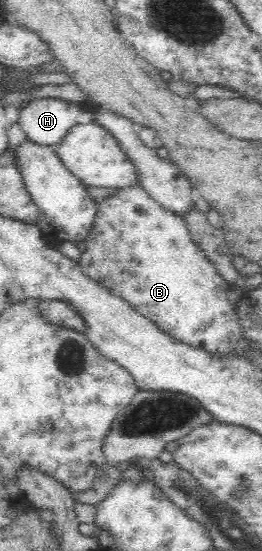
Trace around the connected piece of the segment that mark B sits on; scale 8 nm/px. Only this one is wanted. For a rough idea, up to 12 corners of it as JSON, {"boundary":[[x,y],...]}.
{"boundary":[[139,184],[100,200],[80,271],[174,340],[238,348],[230,286]]}

